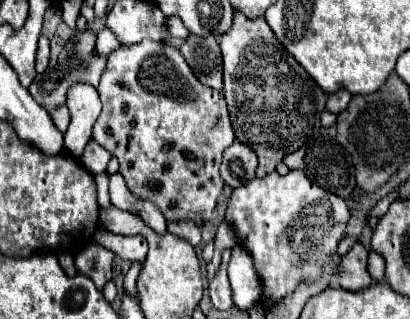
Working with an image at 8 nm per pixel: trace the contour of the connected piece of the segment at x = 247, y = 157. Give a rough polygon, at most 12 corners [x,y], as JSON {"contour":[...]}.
{"contour":[[234,141],[220,165],[228,187],[256,177],[258,159]]}

